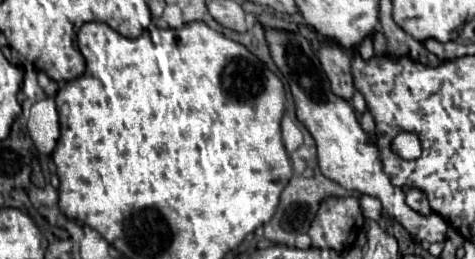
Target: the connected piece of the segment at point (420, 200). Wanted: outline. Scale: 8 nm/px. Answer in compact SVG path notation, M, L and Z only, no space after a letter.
M409 189L407 191L407 205L415 211L419 211L421 215L429 215L429 203L427 197L421 189Z

